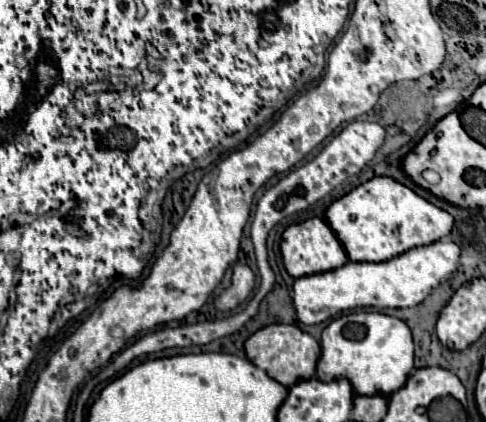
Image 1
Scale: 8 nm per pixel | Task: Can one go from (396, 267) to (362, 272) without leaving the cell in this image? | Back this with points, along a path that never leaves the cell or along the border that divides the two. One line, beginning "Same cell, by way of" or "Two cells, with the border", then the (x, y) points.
Same cell, by way of (379, 272)

